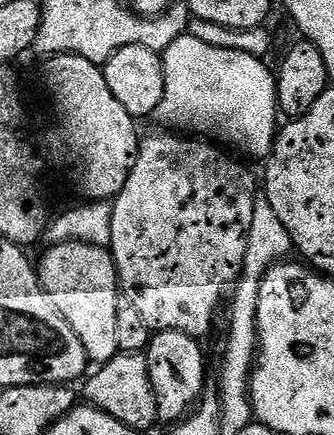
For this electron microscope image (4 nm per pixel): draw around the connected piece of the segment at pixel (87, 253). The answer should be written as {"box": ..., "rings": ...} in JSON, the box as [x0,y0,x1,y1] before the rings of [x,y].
{"box":[39,241,119,363],"rings":[[[74,241],[44,251],[41,265],[39,261],[41,286],[71,331],[75,331],[79,343],[83,343],[90,362],[104,363],[116,357],[119,350],[115,336],[115,307],[119,282],[112,252],[100,245],[83,245]]]}

